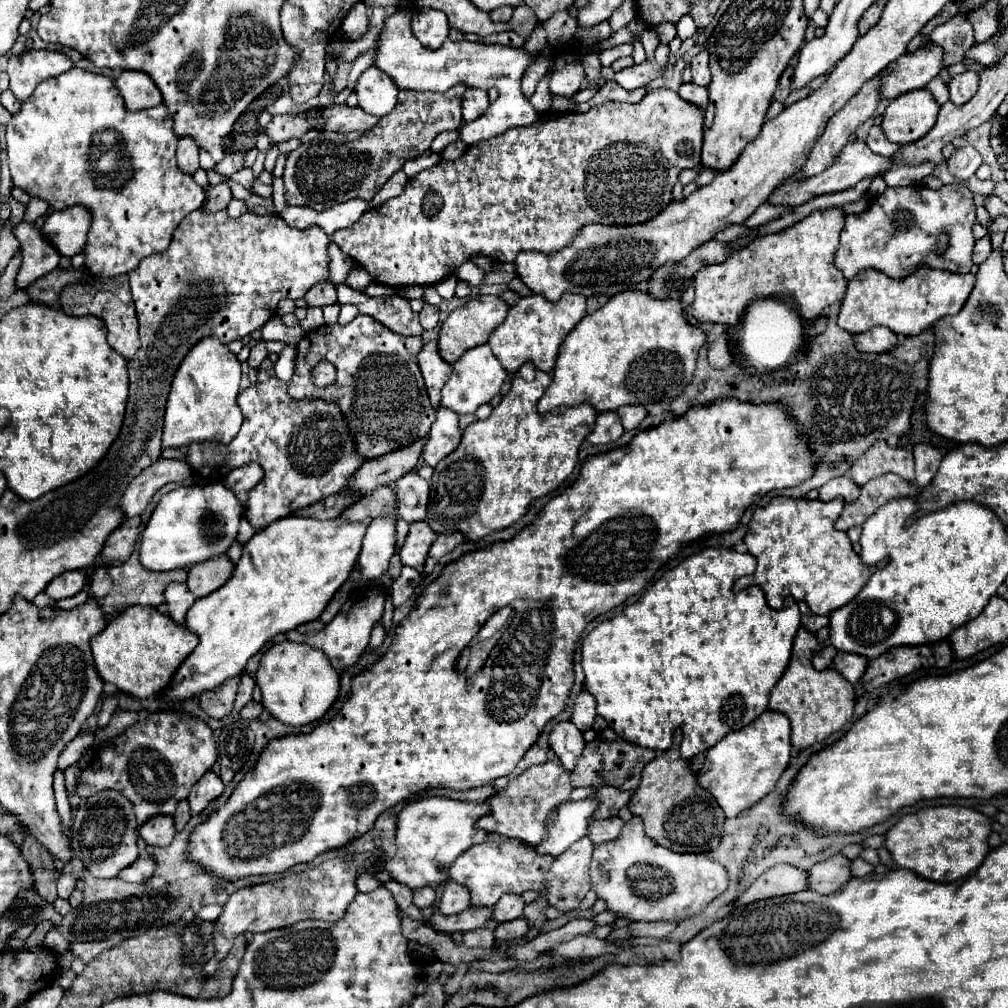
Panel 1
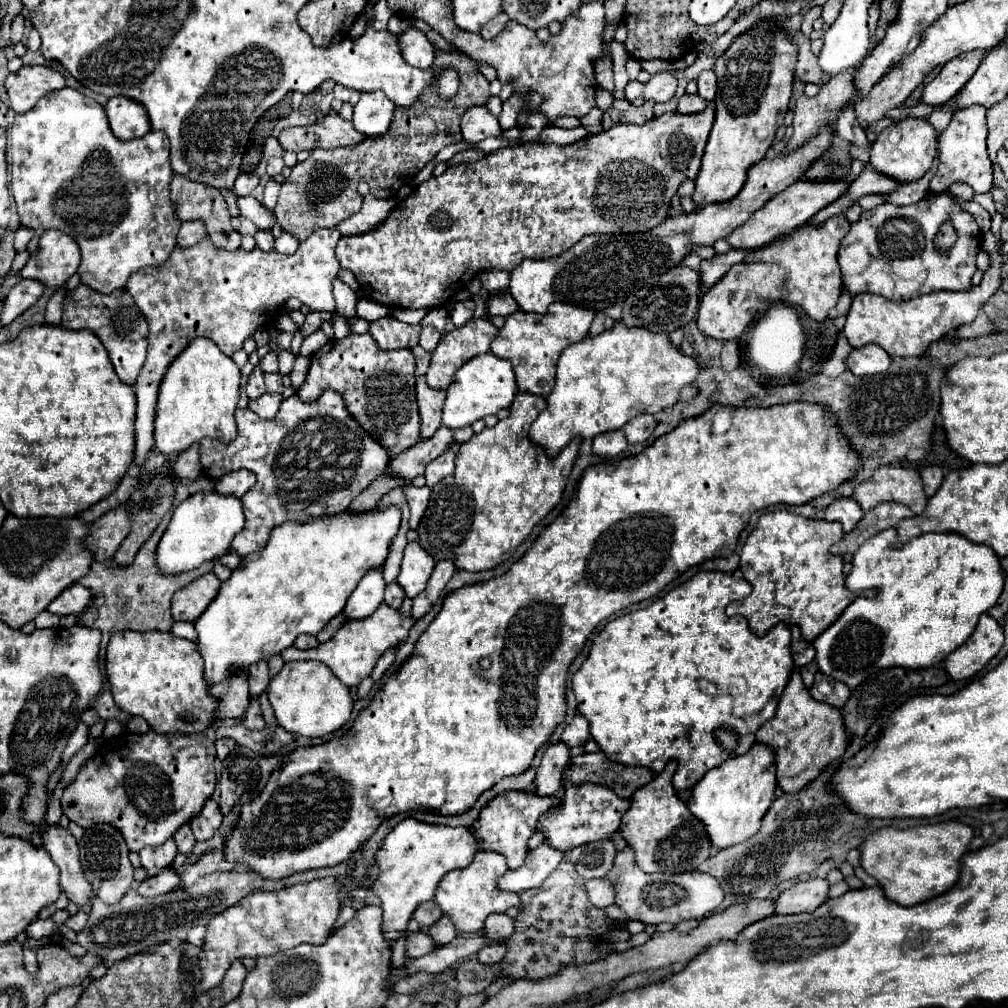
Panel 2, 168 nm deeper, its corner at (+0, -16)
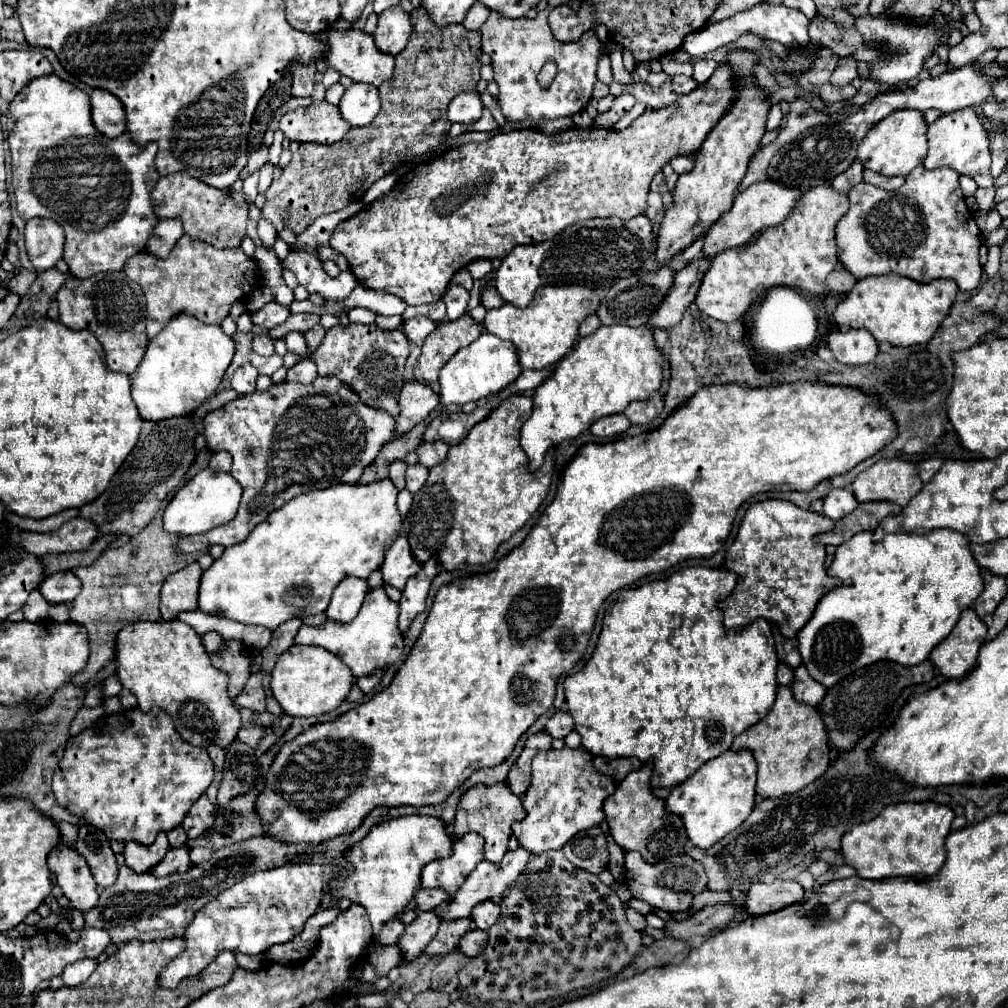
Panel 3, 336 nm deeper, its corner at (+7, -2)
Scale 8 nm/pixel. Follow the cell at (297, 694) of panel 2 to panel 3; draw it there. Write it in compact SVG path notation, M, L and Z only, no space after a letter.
M292 646L278 658L270 688L284 714L308 718L336 710L346 700L352 682L352 672L332 652L318 646Z

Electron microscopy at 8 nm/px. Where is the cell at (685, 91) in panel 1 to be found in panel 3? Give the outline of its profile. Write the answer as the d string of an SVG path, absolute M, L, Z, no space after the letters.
M674 76L674 78L672 78L672 90L674 90L678 96L690 94L696 86L698 86L696 80L690 78L690 76Z

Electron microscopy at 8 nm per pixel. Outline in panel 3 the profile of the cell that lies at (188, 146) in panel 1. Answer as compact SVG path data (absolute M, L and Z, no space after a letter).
M174 172L158 180L152 198L160 218L180 218L188 236L204 240L216 248L236 248L246 236L250 200L246 200L244 192L234 192L232 188L216 190L186 172Z

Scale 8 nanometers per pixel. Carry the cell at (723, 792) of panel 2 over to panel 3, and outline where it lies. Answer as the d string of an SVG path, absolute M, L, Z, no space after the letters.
M726 750L708 760L686 782L672 788L666 798L668 810L684 818L688 838L702 850L708 850L716 840L736 830L752 812L756 798L756 760L750 750Z

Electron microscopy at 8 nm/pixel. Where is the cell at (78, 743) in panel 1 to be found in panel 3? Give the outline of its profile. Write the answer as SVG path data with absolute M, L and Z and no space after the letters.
M110 676L110 678L106 678L104 684L102 684L102 698L106 700L106 698L110 698L110 696L116 696L120 690L122 690L122 684L118 682L118 678L116 678L116 676Z

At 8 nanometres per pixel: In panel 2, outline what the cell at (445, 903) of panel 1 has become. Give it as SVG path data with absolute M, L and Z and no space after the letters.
M447 916L439 918L439 920L429 928L427 934L435 940L435 946L447 946L447 944L457 936L455 926L451 924L451 920L449 920Z

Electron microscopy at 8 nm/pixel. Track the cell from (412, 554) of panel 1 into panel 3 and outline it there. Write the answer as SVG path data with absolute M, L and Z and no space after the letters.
M398 536L392 544L392 548L386 554L386 560L382 564L382 574L384 574L384 582L402 590L408 582L410 576L418 574L422 568L422 562L416 562L408 538L406 536Z

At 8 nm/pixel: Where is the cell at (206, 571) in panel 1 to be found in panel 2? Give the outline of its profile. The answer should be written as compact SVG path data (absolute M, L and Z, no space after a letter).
M209 572L209 574L201 576L199 580L193 580L179 592L175 592L175 596L171 600L173 622L177 622L177 620L195 622L203 614L203 610L207 610L209 602L217 596L219 586L221 586L221 580L213 572Z

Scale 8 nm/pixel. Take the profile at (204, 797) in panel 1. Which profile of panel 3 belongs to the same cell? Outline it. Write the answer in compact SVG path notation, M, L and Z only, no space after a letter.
M204 794L200 800L196 800L192 804L182 826L188 834L188 838L198 838L200 834L204 834L214 824L214 818L216 818L216 806Z

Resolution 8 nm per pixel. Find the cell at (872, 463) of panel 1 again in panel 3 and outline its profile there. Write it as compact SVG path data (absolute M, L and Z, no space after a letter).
M878 460L872 468L858 474L852 492L858 502L890 500L906 506L922 488L918 470L906 460Z

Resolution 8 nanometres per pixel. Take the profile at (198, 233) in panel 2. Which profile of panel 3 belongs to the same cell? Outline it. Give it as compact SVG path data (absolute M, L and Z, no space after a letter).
M178 218L160 220L156 230L154 230L154 238L148 240L146 250L150 254L156 254L158 258L168 258L168 254L172 252L174 244L178 242L180 236L184 236L184 228L182 228L182 222Z

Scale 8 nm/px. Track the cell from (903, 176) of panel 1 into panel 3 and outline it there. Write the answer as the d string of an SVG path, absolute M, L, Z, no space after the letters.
M962 108L942 114L936 122L928 124L928 154L924 158L924 168L952 168L958 174L972 176L978 186L992 188L990 176L990 138L980 122L974 108Z

